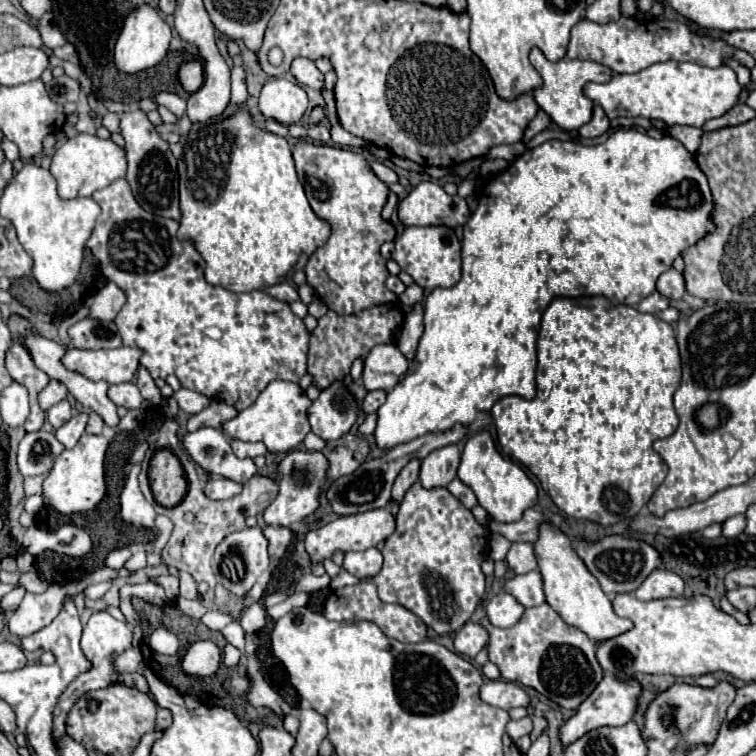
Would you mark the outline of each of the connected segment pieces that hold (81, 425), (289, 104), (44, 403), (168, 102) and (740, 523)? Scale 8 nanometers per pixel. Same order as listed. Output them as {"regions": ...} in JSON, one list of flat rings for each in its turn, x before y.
{"regions":[[[85,412,73,416,69,422,65,422,65,424,55,432,57,440,59,440,65,448,73,448,73,446,79,442,79,438,83,436,83,432,85,432,87,418,89,418,89,414,85,414]],[[273,78,261,90,259,110,285,126,297,124,307,110,307,92,287,78]],[[49,380,49,384,39,394,39,406,41,410,49,410,53,404,61,402,65,396,67,396,67,386,63,386,63,382,59,380]],[[161,92,155,96,157,104,169,108,175,116,183,116,185,114,185,108,187,108,187,102,183,98,179,98,177,94,171,94,171,92]],[[737,514,731,516,731,518,727,518,727,520,723,522,723,536,736,538,745,530,746,522,745,514]]]}

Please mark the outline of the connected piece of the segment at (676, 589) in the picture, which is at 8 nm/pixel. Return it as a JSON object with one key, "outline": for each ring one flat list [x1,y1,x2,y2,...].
{"outline":[[655,570,651,572,645,582,635,590,639,600,655,600,655,598,679,598,683,596,683,580,669,570]]}

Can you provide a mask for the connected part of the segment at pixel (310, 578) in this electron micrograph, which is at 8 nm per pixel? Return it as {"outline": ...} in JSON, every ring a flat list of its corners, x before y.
{"outline":[[305,574,297,584,295,584,295,592,299,590,305,590,305,592,315,592,315,590,321,590,321,588,327,588,329,586,329,576,323,574,323,576,313,576,313,574]]}

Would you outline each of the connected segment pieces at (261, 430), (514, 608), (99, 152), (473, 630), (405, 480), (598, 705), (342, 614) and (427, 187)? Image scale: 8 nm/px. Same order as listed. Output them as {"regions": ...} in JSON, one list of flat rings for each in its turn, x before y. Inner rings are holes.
{"regions":[[[275,380,259,394,259,398,247,410,241,410,233,420,225,422,223,430,231,438,243,442,263,442,271,452,289,452,295,450,311,432,307,422,309,408,311,408,311,400,297,382]],[[501,592,497,596,493,596,487,604,487,618,493,626,499,626,499,628,509,628,513,626,521,614,523,614,523,606,507,592]],[[77,134,57,146,49,170,57,180,59,196,69,200,79,196,91,196,95,190,107,188,111,182,123,178,127,174,127,160,125,152,113,140,103,140,91,134]],[[467,622,457,634,455,634,455,650,475,658,479,654,479,650,485,648,485,644,489,642,489,634,481,624,475,622]],[[411,458,411,462,399,472,399,476,397,476,395,484,393,484,393,500,401,502,407,488,419,478,419,464,421,464,419,458]],[[607,674,599,682,599,686,595,686,591,696,577,708,577,712,561,724,559,740,561,740,563,748,569,746,571,742,575,742,577,738,585,736,589,730,595,730,595,728,601,728,601,726,623,726,623,724,627,724,631,720,633,712,637,710,639,692,641,692,641,686,637,684,637,680,619,682,613,674]],[[359,582,355,586,347,586,347,588,331,592,331,596,325,602,323,614,327,620,341,620,341,622,369,620,377,624,385,636,395,638,399,642,421,642,425,640,425,634,427,634,427,626,413,612,405,610,399,604,383,604,377,598,377,588,373,582]],[[427,180,415,186,399,202,399,218,405,226,463,226,471,216,467,202,449,196,439,184]]]}

